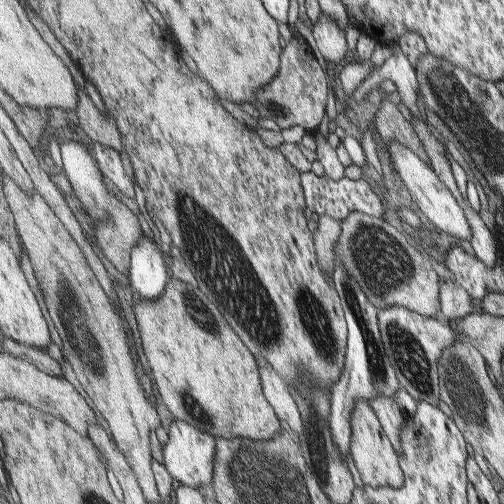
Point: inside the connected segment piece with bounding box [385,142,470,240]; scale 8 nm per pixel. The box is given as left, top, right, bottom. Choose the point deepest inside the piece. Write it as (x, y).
(433, 200)

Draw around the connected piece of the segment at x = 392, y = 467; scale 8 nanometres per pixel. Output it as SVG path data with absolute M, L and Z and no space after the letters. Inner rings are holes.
M359 400L357 410L353 412L353 440L351 447L352 458L354 459L359 476L371 487L390 487L391 489L399 488L404 484L404 473L400 467L401 459L393 450L391 443L387 440L383 429L377 420L377 417L368 402Z

